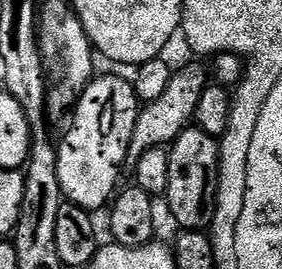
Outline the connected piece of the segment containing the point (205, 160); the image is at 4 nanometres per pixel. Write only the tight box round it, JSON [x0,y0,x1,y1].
[164,128,219,231]

